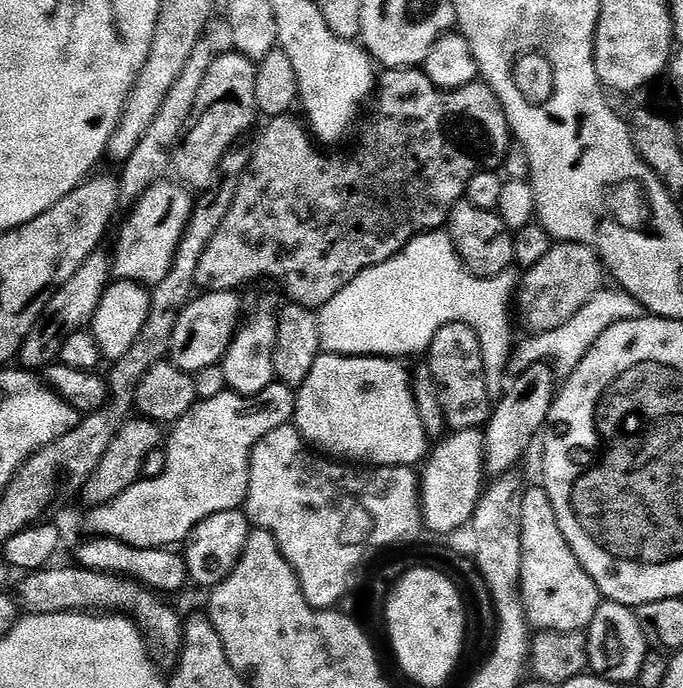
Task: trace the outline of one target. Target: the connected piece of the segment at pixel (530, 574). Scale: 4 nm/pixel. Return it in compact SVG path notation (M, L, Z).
M543 487L524 492L522 522L522 574L520 591L524 593L524 612L536 630L579 632L587 626L602 602L590 574L578 562L556 521L554 506Z

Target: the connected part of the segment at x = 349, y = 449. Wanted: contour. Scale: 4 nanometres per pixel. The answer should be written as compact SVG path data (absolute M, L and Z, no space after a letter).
M321 354L317 356L314 366L310 366L310 372L306 374L304 381L295 389L295 394L296 431L309 445L315 446L329 457L359 462L364 466L398 468L417 465L429 451L428 432L424 429L424 420L420 417L419 410L416 409L408 376L395 359L383 356Z

